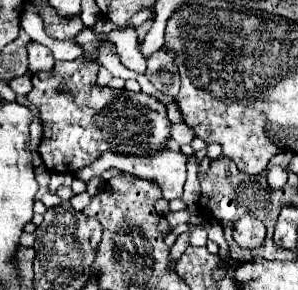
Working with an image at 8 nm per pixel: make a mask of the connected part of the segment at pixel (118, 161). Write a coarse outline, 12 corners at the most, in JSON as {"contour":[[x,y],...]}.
{"contour":[[166,147],[152,156],[106,151],[76,175],[118,169],[156,181],[164,199],[183,193],[188,156]]}

